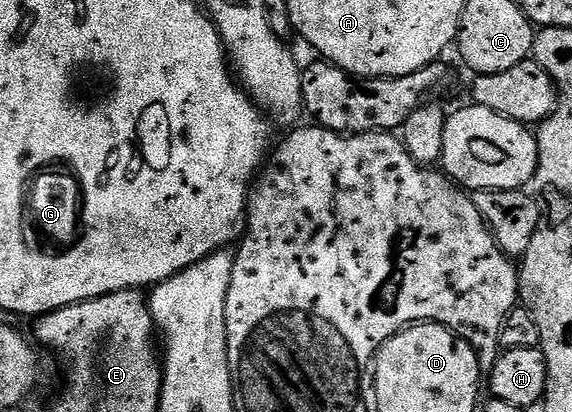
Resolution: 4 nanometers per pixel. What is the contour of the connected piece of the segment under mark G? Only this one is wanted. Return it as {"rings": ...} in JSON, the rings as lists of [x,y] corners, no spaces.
{"rings":[[[53,158],[44,164],[30,167],[24,172],[21,182],[21,205],[19,208],[20,221],[17,226],[22,226],[25,222],[25,232],[23,237],[23,245],[25,251],[33,254],[37,258],[61,258],[62,255],[73,251],[73,230],[75,230],[75,198],[77,198],[77,190],[79,196],[87,193],[87,182],[81,178],[75,163],[72,159]]]}

